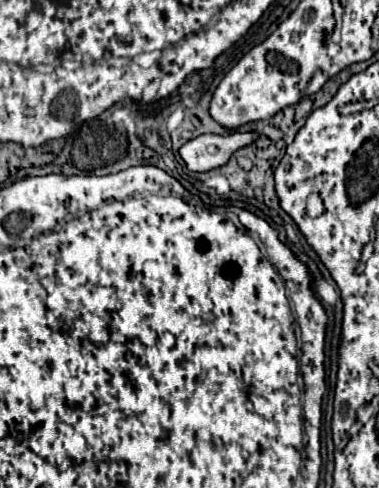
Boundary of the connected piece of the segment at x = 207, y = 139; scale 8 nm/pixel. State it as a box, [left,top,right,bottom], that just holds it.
[179,131,255,173]

